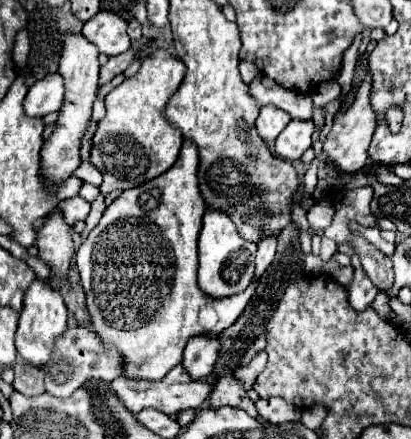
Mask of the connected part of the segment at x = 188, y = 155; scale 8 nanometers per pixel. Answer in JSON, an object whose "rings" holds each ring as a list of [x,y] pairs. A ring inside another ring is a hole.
{"rings":[[[185,138],[177,162],[161,176],[137,188],[121,192],[121,196],[115,198],[111,206],[105,208],[99,224],[91,230],[87,240],[77,250],[77,268],[81,272],[81,284],[87,294],[87,310],[93,320],[93,330],[103,338],[103,342],[107,342],[107,346],[117,346],[117,350],[125,358],[123,374],[129,378],[137,380],[163,378],[173,366],[177,366],[183,360],[183,350],[191,334],[223,332],[227,326],[231,326],[231,322],[235,322],[235,318],[239,318],[243,306],[247,306],[249,298],[257,288],[257,284],[249,286],[245,292],[223,300],[215,300],[199,290],[197,238],[201,230],[201,218],[205,214],[205,200],[199,190],[197,168],[199,168],[199,150],[195,148],[195,142]]]}

